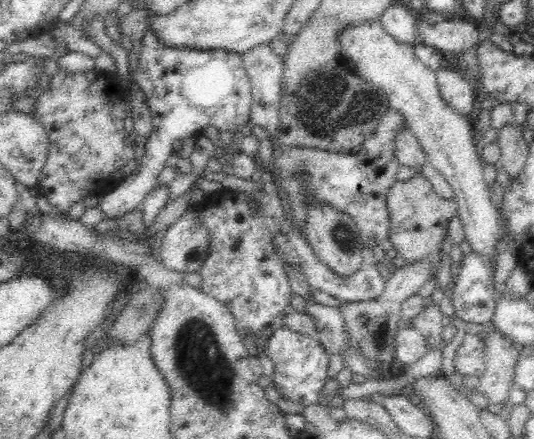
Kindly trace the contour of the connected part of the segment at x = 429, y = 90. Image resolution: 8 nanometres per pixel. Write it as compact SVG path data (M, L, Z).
M380 18L372 21L350 24L338 33L340 44L340 56L348 58L354 65L354 73L365 79L368 83L379 87L389 99L389 107L396 110L405 120L412 134L418 138L418 142L427 155L428 161L447 179L454 190L456 203L458 204L458 217L464 230L464 239L469 241L472 252L482 256L495 256L497 253L497 241L499 240L499 223L497 211L490 202L488 186L483 179L482 158L476 152L476 146L472 140L474 129L472 120L450 107L440 95L440 88L434 70L428 68L428 64L420 62L415 57L414 47L406 43L399 43L396 39L382 28Z

